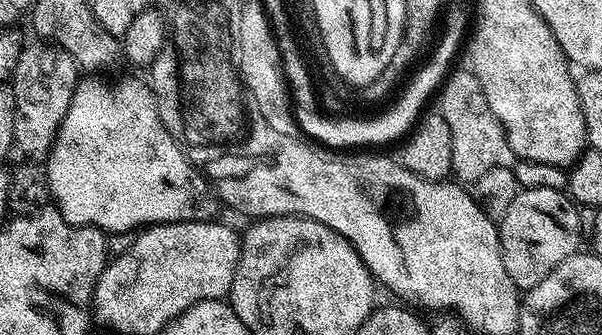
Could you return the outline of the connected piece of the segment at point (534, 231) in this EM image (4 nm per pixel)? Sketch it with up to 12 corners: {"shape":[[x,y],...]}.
{"shape":[[518,190],[499,221],[518,289],[578,254],[565,191]]}

